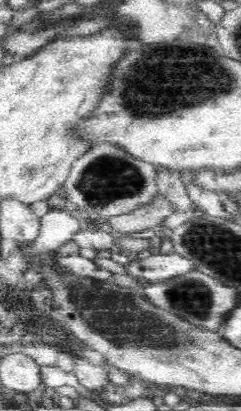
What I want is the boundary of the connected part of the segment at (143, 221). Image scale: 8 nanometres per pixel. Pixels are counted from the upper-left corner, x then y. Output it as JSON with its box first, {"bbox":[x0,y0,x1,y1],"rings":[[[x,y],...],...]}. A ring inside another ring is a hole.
{"bbox":[106,191,176,234],"rings":[[[157,191],[154,198],[150,198],[148,202],[140,204],[129,213],[110,217],[106,227],[114,234],[142,232],[149,228],[156,228],[176,210],[175,202]]]}

